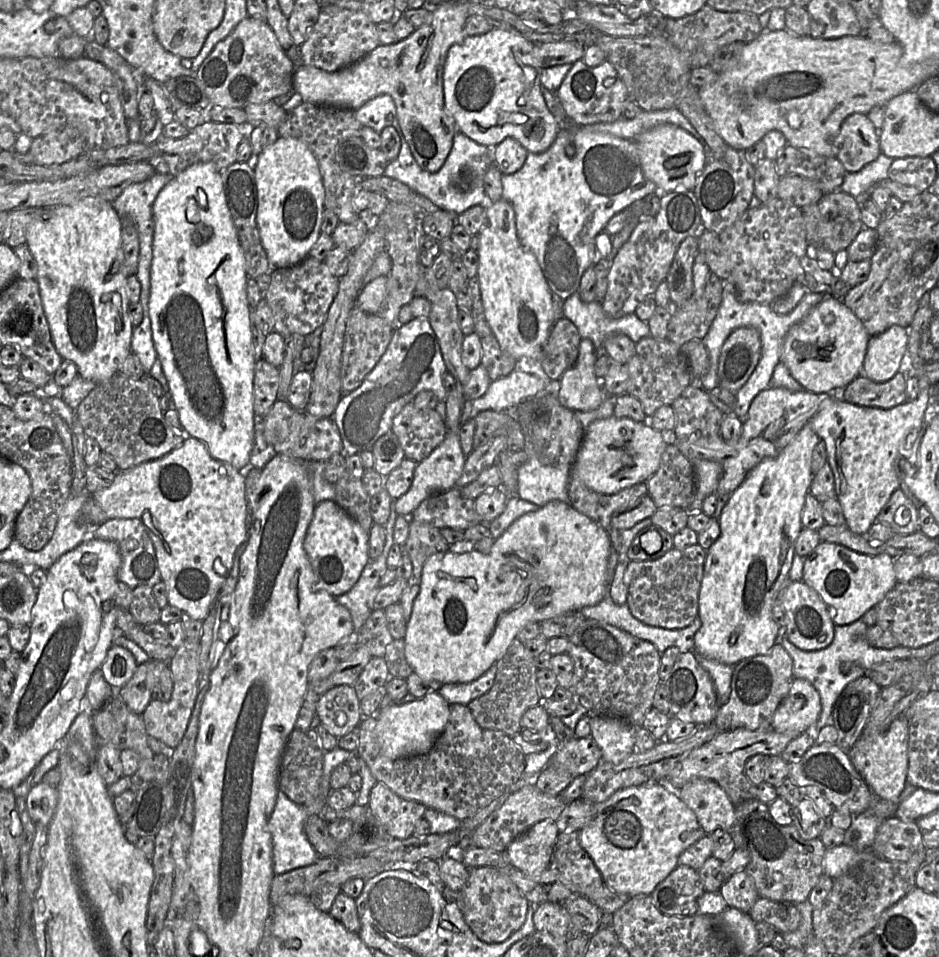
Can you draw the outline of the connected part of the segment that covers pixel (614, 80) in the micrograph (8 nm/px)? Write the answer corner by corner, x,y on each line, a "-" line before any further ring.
582,59
572,64
563,82
555,91
567,118
576,126
596,123
611,123
623,117
628,91
614,66
603,61
597,66
588,66

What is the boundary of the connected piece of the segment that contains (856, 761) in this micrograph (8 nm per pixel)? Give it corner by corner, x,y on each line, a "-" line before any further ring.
904,716
896,718
883,733
876,736
862,736
847,754
873,794
899,803
907,785
908,770
908,720

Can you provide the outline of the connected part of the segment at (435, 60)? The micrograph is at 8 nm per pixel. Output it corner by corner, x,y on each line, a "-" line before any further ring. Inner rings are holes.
467,1
442,3
432,7
430,23
416,28
407,38
394,44
380,44
359,61
336,72
313,66
297,67
293,91
305,102
357,110
382,94
390,95
396,106
402,133
417,164
437,172
447,159
458,128
444,105
443,69
449,48
466,38
463,28
469,16

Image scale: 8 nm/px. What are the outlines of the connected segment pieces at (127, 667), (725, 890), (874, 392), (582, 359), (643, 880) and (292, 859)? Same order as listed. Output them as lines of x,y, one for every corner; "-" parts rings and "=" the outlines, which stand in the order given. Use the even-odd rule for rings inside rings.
113,644
99,670
113,688
120,689
131,679
137,666
138,664
130,651
=
739,870
725,881
719,889
728,907
748,913
759,899
752,878
745,870
=
905,366
893,378
883,383
873,382
861,375
835,395
854,405
890,409
907,402
907,379
908,369
=
582,339
575,364
559,379
559,402
572,411
591,411
598,408
608,394
601,390
594,371
597,359
591,340
=
651,782
616,791
607,800
596,803
589,822
579,830
579,843
600,871
604,884
630,898
650,895
655,887
678,866
678,858
705,833
696,814
680,799
677,791
664,782
=
339,747
331,751
324,751
323,775
320,783
320,795
318,799
308,807
302,807
291,801
283,792
278,791
275,808
268,822
268,828
273,842
273,871
275,875
288,873
292,870
314,864
319,855
309,842
304,831
304,824
309,816
322,816
328,807
328,797
332,791
330,788
330,777
332,771
340,764
345,763
353,754

